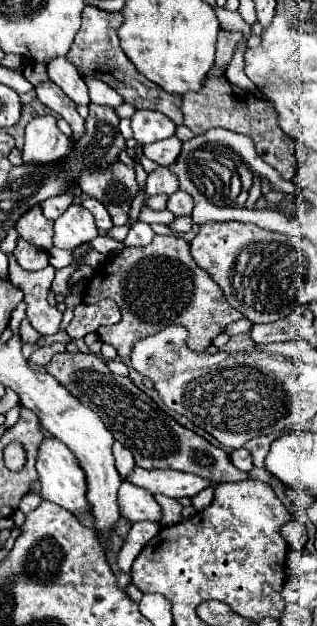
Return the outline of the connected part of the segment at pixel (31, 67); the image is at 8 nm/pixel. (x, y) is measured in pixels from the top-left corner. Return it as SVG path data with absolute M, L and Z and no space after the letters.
M25 61L23 63L23 67L21 67L21 71L23 71L23 75L37 87L39 83L45 83L45 81L49 81L49 77L47 77L47 71L45 71L45 65L41 65L41 63L31 63L31 61Z

